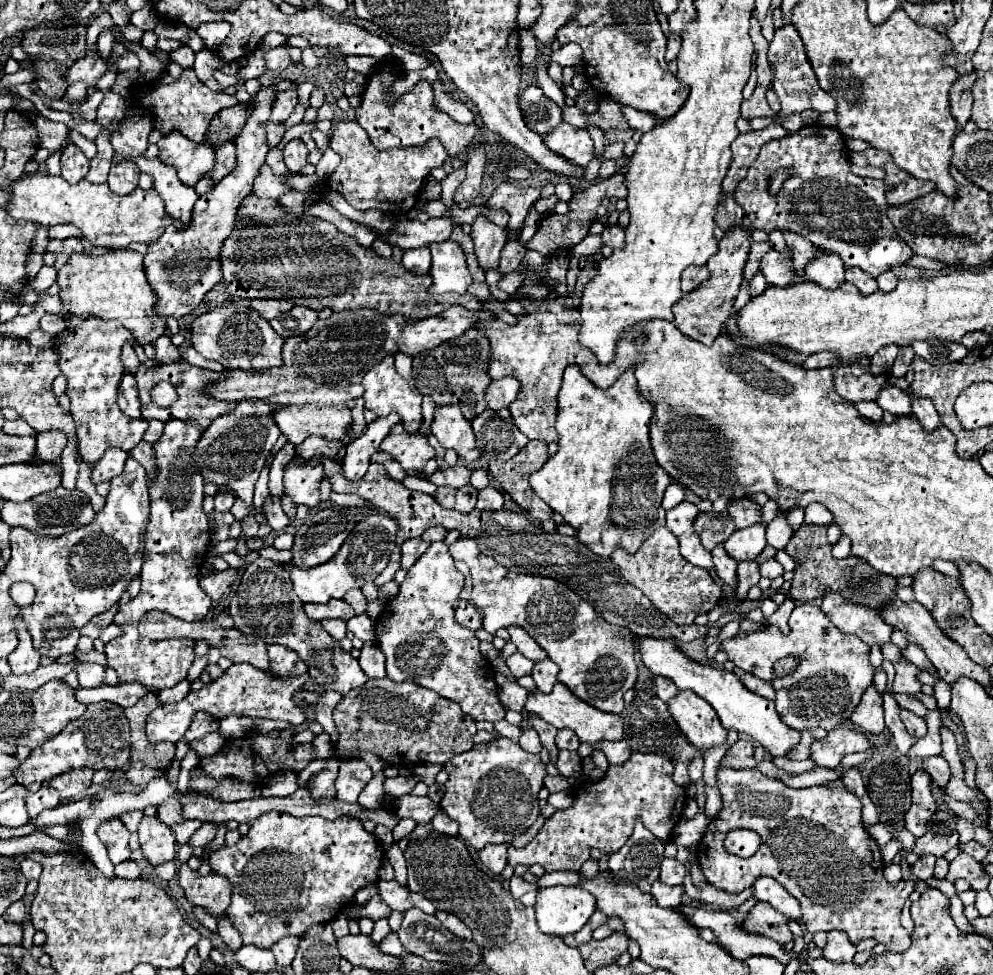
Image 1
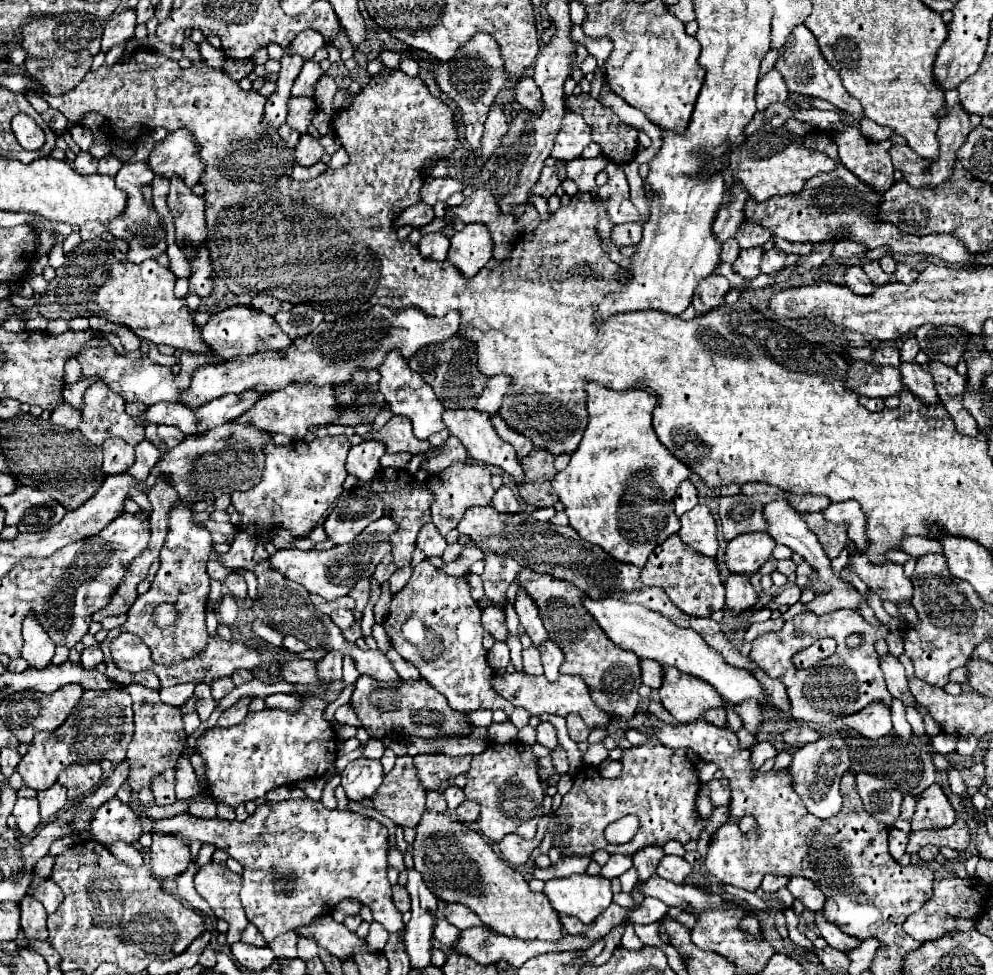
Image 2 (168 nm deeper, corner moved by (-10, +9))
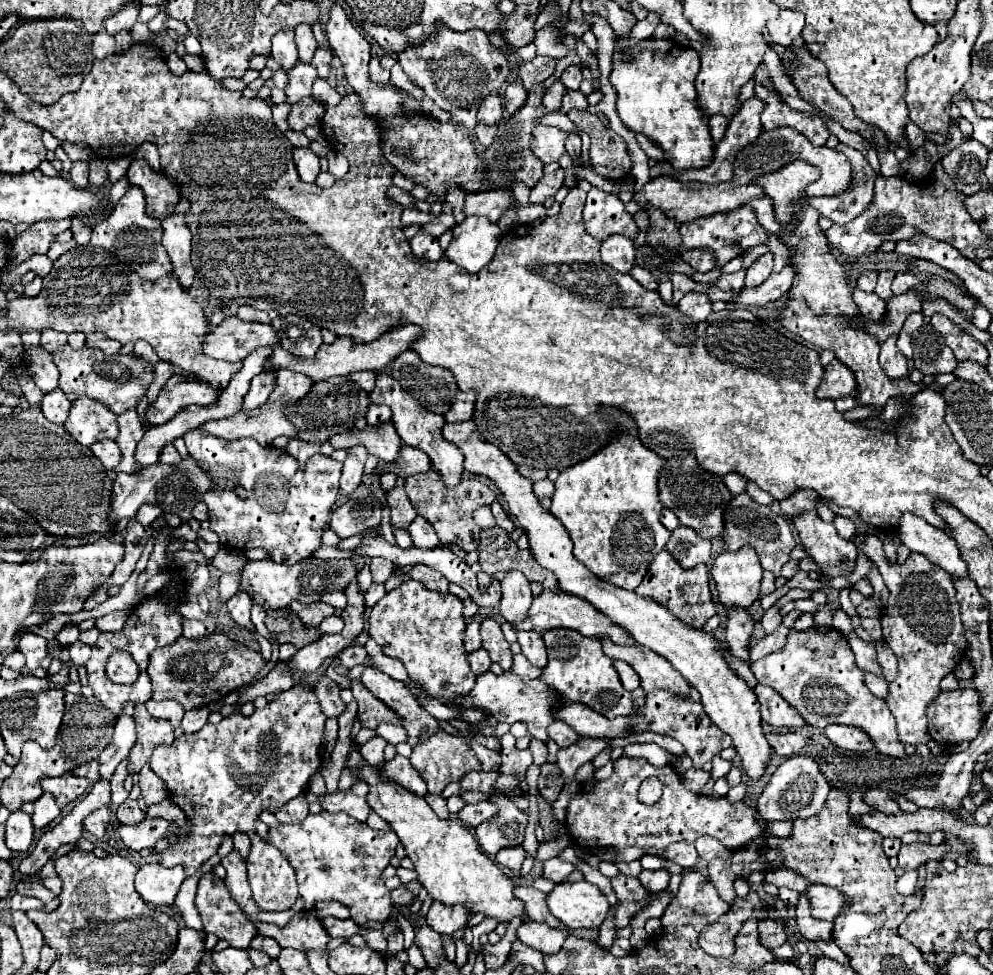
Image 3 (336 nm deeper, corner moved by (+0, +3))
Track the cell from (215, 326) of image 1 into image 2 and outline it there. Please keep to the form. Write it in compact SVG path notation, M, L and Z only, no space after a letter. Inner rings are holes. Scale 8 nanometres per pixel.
M231 306L213 314L201 332L203 332L203 340L223 360L257 354L257 352L283 352L291 344L289 336L281 332L277 322L269 314L263 314L261 310L255 310L251 306Z

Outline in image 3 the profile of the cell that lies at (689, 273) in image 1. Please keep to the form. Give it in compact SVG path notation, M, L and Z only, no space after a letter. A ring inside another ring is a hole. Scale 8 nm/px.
M687 292L679 302L679 310L695 320L705 320L711 314L711 300L707 294Z

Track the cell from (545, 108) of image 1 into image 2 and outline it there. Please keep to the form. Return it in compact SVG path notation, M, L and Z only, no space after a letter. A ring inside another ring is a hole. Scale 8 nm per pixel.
M525 76L525 78L521 78L521 80L517 82L517 86L515 86L515 100L517 100L523 108L527 108L527 110L531 110L533 114L541 116L541 112L543 112L541 90L537 88L537 84L535 84L535 80L533 80L531 76Z

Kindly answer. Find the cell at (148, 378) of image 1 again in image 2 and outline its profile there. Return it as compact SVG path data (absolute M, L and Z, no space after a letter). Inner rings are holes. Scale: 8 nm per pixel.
M101 338L89 340L89 344L85 344L85 348L81 348L81 356L77 360L81 362L81 376L101 376L101 380L107 382L107 386L111 390L121 394L125 398L125 402L143 402L145 406L153 406L157 402L179 402L181 392L185 392L189 388L193 370L203 364L217 364L219 362L217 356L211 352L209 354L193 354L193 356L183 354L181 356L181 372L175 376L169 366L153 364L149 358L129 360L129 358L117 354L115 348L109 346Z

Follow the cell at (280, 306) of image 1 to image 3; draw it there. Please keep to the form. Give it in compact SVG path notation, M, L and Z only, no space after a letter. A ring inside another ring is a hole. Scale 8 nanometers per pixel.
M239 306L237 316L239 316L241 320L247 320L247 322L265 322L265 324L271 322L269 312L261 312L261 310L253 308L253 306Z

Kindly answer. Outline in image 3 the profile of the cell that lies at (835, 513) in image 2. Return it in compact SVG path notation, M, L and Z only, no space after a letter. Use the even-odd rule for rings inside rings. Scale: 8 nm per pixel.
M869 536L859 550L863 550L879 566L889 588L889 600L881 614L881 630L883 640L897 656L897 676L889 684L887 694L887 706L897 722L897 736L903 744L927 744L931 736L927 734L925 710L939 696L941 678L955 670L967 646L953 580L945 570L933 566L919 552L911 552L903 564L891 564L877 536Z

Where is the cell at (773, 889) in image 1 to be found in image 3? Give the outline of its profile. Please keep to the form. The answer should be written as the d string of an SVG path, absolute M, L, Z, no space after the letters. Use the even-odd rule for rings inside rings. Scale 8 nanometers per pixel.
M813 884L807 890L807 896L811 902L811 914L819 920L829 922L833 922L839 916L839 912L849 904L849 898L843 892L823 884Z

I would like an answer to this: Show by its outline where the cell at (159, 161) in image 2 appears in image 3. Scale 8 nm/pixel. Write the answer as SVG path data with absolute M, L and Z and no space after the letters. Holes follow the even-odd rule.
M133 160L127 170L127 180L129 184L143 190L147 202L147 216L153 216L157 220L167 218L169 208L173 208L179 200L177 184L163 172L151 170L145 160Z

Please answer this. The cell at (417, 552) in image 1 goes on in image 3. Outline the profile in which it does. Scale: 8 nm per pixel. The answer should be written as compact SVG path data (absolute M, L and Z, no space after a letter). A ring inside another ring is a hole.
M417 516L411 526L409 526L409 534L413 538L413 544L417 548L435 548L439 544L439 538L433 530L433 526L423 518L423 516Z

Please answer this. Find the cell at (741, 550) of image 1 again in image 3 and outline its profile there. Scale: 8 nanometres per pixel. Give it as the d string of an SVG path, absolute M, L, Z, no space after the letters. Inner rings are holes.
M751 548L737 552L721 552L713 562L713 580L717 586L717 600L725 610L749 610L761 598L763 568Z

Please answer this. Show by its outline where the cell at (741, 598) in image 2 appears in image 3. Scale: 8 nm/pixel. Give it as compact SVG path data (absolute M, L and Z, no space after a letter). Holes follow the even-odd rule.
M731 610L731 614L727 614L725 638L729 644L729 652L745 664L751 664L751 660L749 660L751 634L753 634L753 618L749 616L749 612L747 610Z

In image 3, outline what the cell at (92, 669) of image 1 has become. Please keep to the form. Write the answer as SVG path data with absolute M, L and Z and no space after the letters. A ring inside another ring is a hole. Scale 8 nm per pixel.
M77 640L77 642L73 642L73 644L69 646L69 658L71 658L71 662L73 662L75 666L83 666L89 656L91 656L91 648L89 648L87 644L83 644L83 642Z

